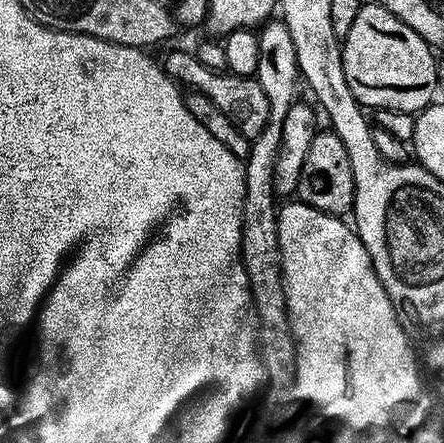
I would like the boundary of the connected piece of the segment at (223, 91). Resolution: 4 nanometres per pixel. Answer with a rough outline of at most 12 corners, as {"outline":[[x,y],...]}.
{"outline":[[187,51],[161,66],[176,84],[209,97],[249,140],[269,101],[252,76],[218,75]]}

